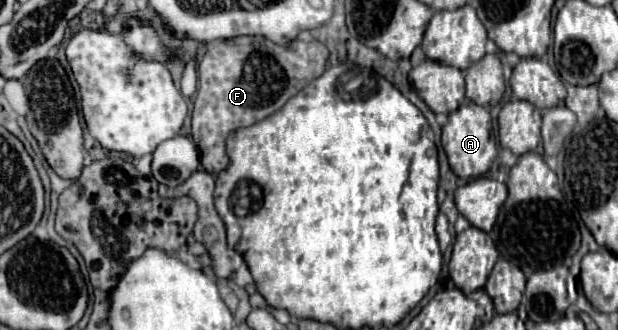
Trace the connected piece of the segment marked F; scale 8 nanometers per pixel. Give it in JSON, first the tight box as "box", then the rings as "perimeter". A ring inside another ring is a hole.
{"box":[192,36,330,174],"perimeter":[[[238,36],[232,40],[218,40],[208,46],[208,52],[204,54],[202,62],[198,64],[198,94],[192,110],[192,138],[200,152],[200,162],[206,172],[218,174],[228,166],[226,156],[226,136],[242,126],[252,126],[254,122],[260,122],[274,112],[278,112],[292,96],[302,92],[312,80],[320,78],[326,70],[326,60],[330,52],[320,42],[300,42],[294,40],[288,48],[278,46],[266,38],[258,36]]]}

